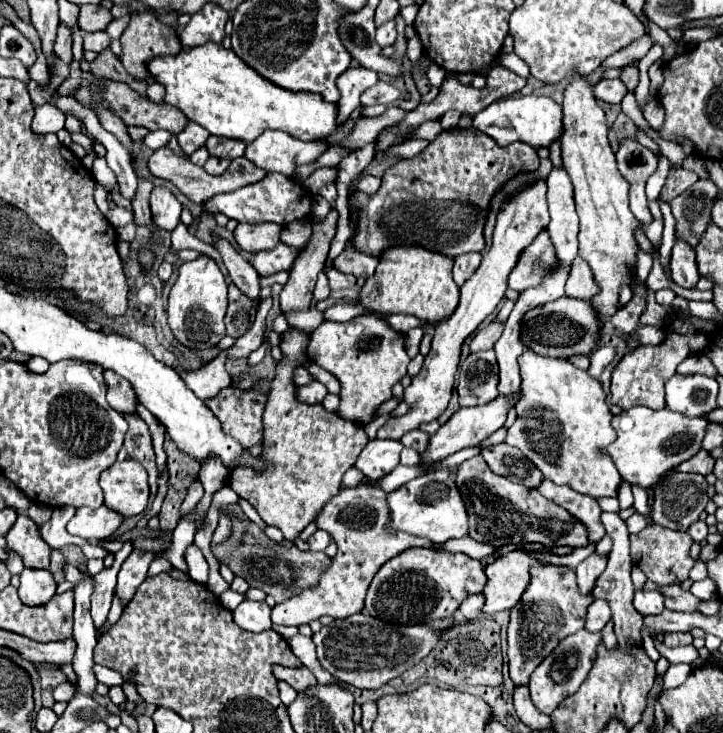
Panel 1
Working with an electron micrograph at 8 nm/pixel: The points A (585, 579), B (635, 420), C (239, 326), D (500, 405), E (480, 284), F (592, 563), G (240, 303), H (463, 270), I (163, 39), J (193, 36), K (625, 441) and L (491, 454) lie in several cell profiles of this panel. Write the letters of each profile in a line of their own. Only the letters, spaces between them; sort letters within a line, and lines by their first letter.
A F
B K
C G
D
E
H
I
J
L

